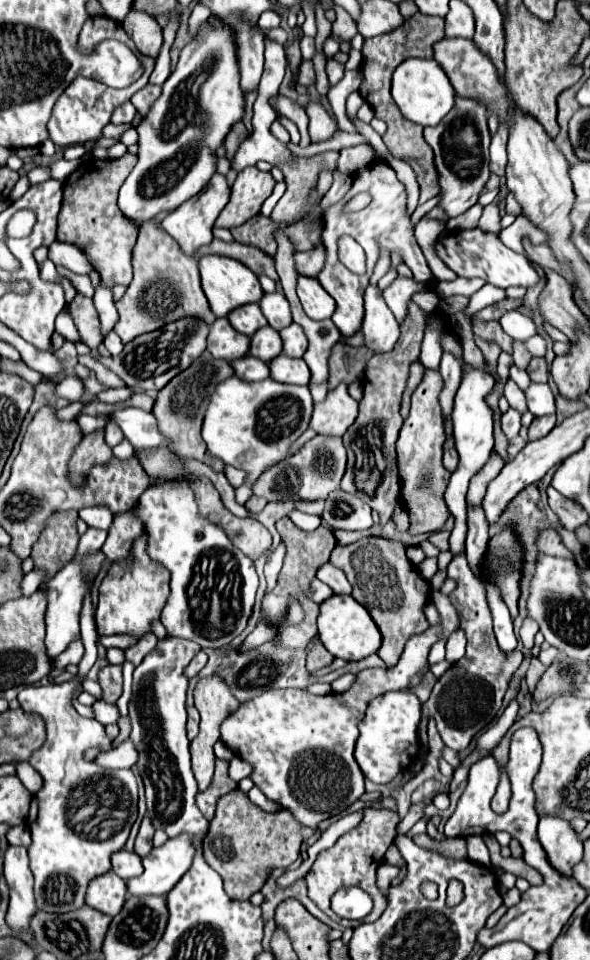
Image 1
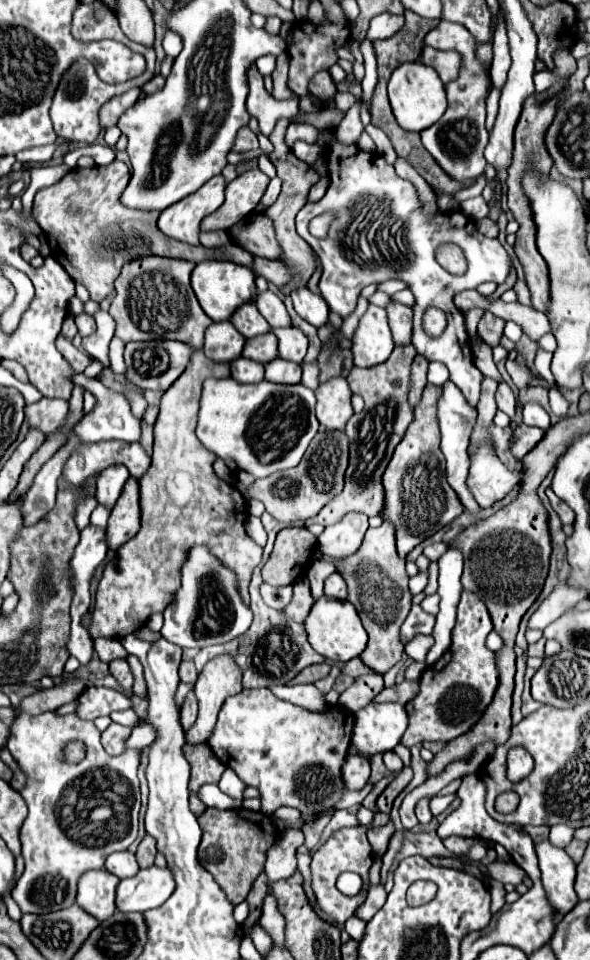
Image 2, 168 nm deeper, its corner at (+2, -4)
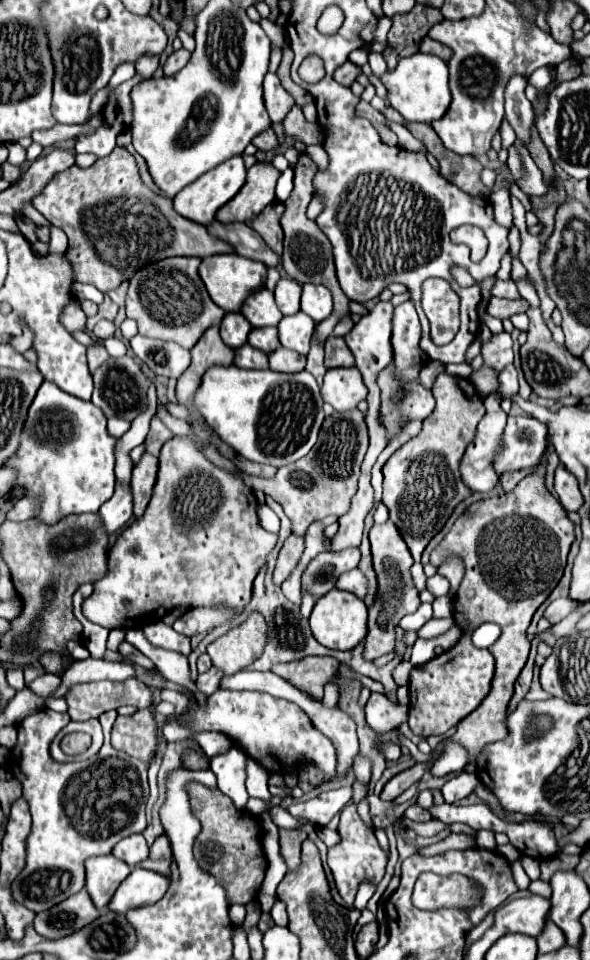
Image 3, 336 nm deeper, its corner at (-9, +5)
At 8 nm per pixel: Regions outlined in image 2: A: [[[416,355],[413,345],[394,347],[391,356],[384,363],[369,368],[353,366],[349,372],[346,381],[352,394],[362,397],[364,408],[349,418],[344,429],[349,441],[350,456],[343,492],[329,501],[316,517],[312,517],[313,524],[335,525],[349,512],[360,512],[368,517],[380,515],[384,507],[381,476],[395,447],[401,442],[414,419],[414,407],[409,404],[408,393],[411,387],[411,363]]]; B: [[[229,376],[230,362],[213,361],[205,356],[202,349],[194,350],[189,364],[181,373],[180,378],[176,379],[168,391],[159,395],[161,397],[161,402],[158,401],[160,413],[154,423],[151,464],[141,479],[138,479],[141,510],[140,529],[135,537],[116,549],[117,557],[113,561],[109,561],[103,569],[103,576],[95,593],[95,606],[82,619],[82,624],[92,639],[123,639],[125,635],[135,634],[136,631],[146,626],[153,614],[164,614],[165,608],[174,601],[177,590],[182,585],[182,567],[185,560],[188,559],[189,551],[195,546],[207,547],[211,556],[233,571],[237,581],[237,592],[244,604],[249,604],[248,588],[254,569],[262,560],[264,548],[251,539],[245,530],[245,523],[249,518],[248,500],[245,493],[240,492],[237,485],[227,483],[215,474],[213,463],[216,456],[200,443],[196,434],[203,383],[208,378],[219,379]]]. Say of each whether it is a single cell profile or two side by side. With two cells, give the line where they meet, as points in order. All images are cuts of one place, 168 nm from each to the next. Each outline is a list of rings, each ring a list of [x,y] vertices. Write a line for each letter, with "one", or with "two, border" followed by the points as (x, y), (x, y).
A: one
B: one

